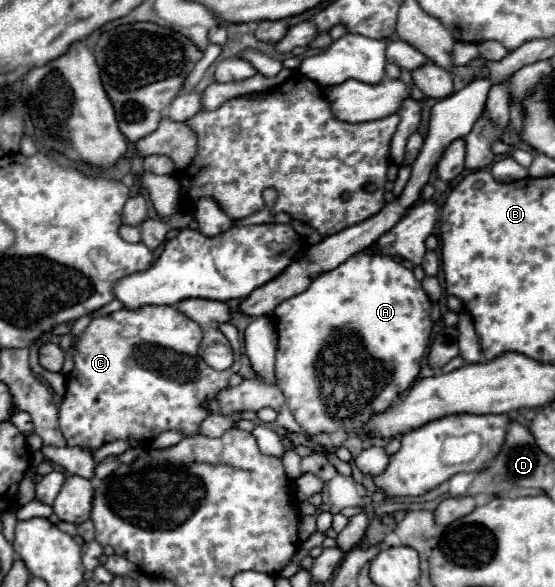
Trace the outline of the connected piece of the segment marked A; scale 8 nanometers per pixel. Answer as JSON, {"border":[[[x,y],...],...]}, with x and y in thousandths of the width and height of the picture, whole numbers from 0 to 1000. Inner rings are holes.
{"border":[[[645,429],[634,440],[627,440],[620,450],[613,450],[605,460],[584,463],[573,474],[562,477],[559,491],[537,504],[526,504],[519,511],[512,511],[497,528],[494,528],[494,545],[497,545],[497,562],[501,562],[501,603],[497,603],[497,641],[501,641],[501,661],[508,664],[515,688],[523,695],[523,702],[530,705],[533,719],[544,726],[544,733],[555,743],[569,743],[580,736],[605,736],[605,733],[623,733],[623,736],[649,736],[670,709],[695,702],[695,695],[703,695],[703,688],[728,671],[746,647],[757,637],[757,617],[768,603],[771,583],[775,583],[775,566],[778,566],[778,545],[775,545],[775,511],[768,504],[768,497],[760,494],[760,484],[746,474],[746,467],[728,457],[721,446],[714,446],[703,436],[681,436],[681,433],[667,433],[667,429]]]}

